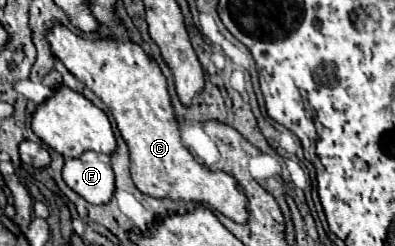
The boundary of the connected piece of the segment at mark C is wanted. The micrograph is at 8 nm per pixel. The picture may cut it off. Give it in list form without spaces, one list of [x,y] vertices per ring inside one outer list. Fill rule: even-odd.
[[[64,25],[52,27],[52,31],[48,31],[48,41],[66,69],[92,89],[92,93],[110,109],[124,141],[128,143],[132,179],[142,193],[156,199],[210,203],[212,209],[236,223],[248,221],[248,199],[240,191],[238,181],[226,171],[210,171],[206,165],[200,165],[182,143],[166,79],[158,63],[154,63],[140,45],[130,39],[88,41],[74,35]]]

